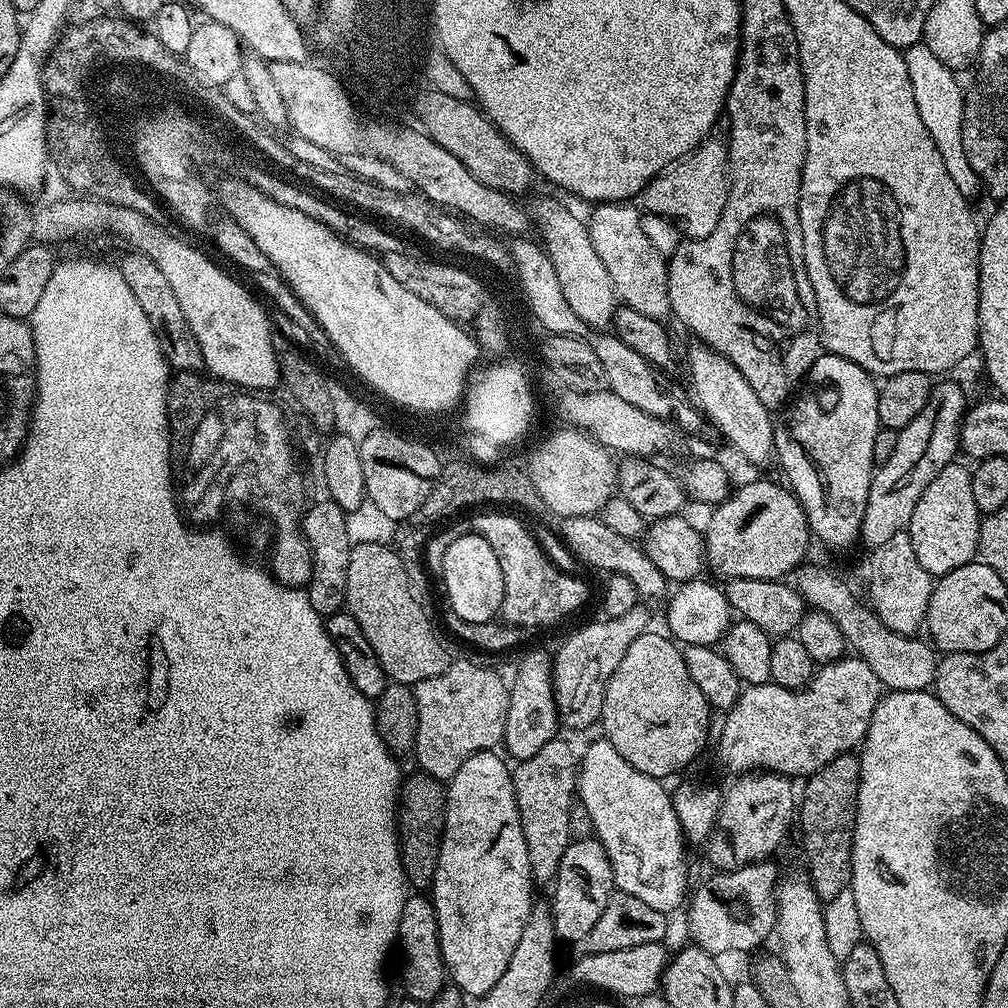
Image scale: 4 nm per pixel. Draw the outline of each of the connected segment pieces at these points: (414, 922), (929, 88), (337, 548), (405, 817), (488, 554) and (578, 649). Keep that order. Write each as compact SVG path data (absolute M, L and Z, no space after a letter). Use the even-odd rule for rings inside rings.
M424 894L409 895L402 906L400 934L398 937L398 956L400 952L400 980L404 983L403 995L409 1000L427 1002L436 997L446 986L446 969L440 935L438 918L431 899Z
M931 58L924 60L906 59L906 70L910 74L910 90L914 90L914 103L918 106L918 115L926 130L930 130L930 138L934 138L934 146L938 154L942 154L942 163L946 165L946 174L954 181L954 186L962 195L972 198L982 185L978 174L966 162L966 150L962 146L962 122L964 121L965 89L960 89L956 81L957 73L942 62Z
M321 500L321 504L313 503L305 511L302 531L312 551L312 577L306 589L310 606L314 606L314 610L318 610L320 616L327 618L345 607L346 570L350 566L353 542L347 532L349 517L333 500Z
M413 771L413 776L400 786L398 801L398 835L400 838L400 861L404 867L404 879L413 889L431 889L432 879L438 866L440 843L446 822L448 793L441 781L427 776L425 772Z
M465 531L463 535L444 544L444 561L438 569L439 575L444 575L444 592L448 595L447 607L466 622L486 623L487 620L496 620L500 616L500 607L504 605L502 566L498 566L498 557L495 556L490 542L486 542L486 538L475 536L469 531Z
M637 602L634 610L611 618L599 618L593 624L584 624L573 636L568 636L554 652L552 661L552 689L556 699L556 712L560 723L568 728L588 728L595 725L602 714L602 702L606 694L606 682L610 674L618 670L618 662L630 650L630 642L649 631L649 605Z

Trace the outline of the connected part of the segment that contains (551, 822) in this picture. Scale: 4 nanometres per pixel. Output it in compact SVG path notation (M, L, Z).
M563 738L546 742L534 758L526 758L515 765L512 785L518 802L522 834L526 838L532 879L537 885L551 885L558 874L558 862L573 839L570 814L578 796L578 756Z

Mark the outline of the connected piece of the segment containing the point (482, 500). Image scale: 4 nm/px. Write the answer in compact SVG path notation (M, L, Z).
M470 460L462 462L448 461L441 467L440 476L435 482L434 490L427 496L422 506L410 517L413 526L431 526L430 524L464 506L514 506L532 514L544 514L545 507L541 495L534 487L534 482L525 469L498 464L481 465Z

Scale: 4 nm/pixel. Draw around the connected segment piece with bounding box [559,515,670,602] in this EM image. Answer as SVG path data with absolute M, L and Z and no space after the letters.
M565 516L559 521L560 532L564 535L564 544L584 564L597 568L603 574L615 574L630 578L634 582L637 597L644 602L652 600L663 601L670 592L670 581L664 577L662 570L650 562L650 558L644 553L641 545L635 540L622 538L615 530L610 530L606 522L595 516Z

